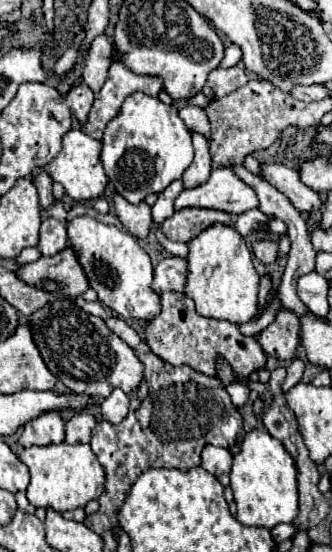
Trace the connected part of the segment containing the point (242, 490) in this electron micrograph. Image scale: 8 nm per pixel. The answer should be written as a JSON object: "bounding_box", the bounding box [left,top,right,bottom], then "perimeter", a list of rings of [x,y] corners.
{"bounding_box":[229,431,299,529],"perimeter":[[[249,431],[243,439],[241,453],[233,457],[233,469],[229,473],[231,489],[237,503],[237,521],[245,527],[259,525],[271,529],[279,523],[291,523],[299,513],[297,503],[297,469],[291,455],[283,449],[283,443],[271,437],[267,431]]]}

